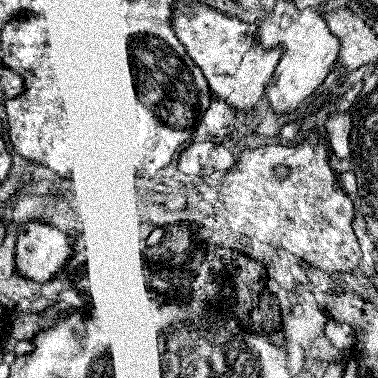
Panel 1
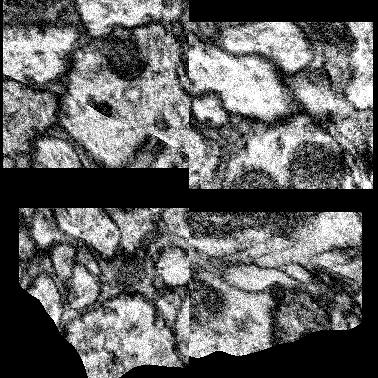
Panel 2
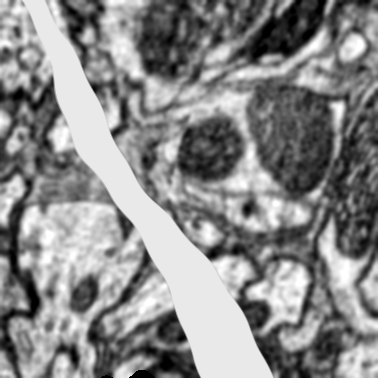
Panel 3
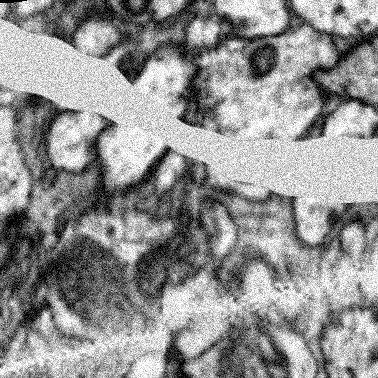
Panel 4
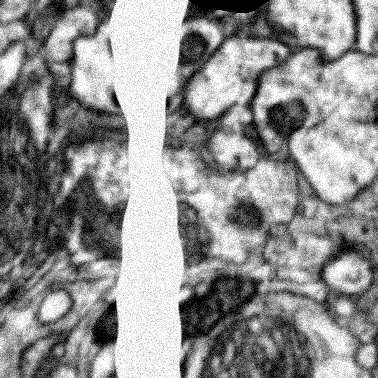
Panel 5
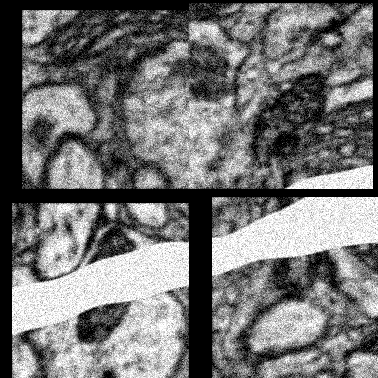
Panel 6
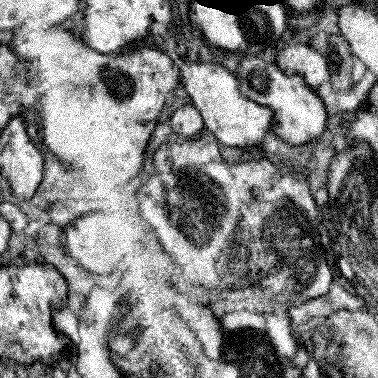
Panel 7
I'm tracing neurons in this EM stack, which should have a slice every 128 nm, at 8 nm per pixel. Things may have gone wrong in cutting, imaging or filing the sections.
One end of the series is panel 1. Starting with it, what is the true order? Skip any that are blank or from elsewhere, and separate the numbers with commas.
1, 6, 5, 3, 7, 4, 2

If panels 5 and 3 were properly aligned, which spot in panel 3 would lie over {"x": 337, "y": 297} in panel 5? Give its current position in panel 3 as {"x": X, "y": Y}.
{"x": 104, "y": 96}

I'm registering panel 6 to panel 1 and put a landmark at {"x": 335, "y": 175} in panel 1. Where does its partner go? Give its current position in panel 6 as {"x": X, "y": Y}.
{"x": 146, "y": 49}

